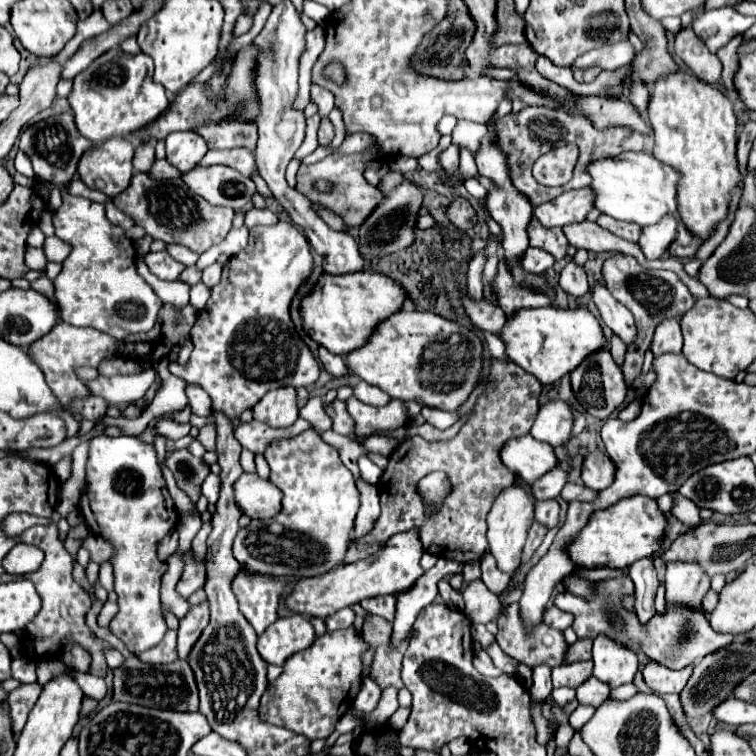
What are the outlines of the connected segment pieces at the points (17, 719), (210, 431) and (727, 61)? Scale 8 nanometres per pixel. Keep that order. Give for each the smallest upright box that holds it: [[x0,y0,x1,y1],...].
[[8,685,42,735],[198,425,216,451],[716,35,742,89]]

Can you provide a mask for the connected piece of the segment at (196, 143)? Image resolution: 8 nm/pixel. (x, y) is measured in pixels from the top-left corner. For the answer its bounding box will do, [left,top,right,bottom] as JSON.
[166,131,206,173]

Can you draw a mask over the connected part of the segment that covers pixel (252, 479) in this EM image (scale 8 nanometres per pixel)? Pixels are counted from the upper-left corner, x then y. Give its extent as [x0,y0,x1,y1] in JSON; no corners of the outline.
[234,473,282,519]

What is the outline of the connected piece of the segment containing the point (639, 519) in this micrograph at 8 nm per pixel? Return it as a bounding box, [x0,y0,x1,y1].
[566,495,666,569]

